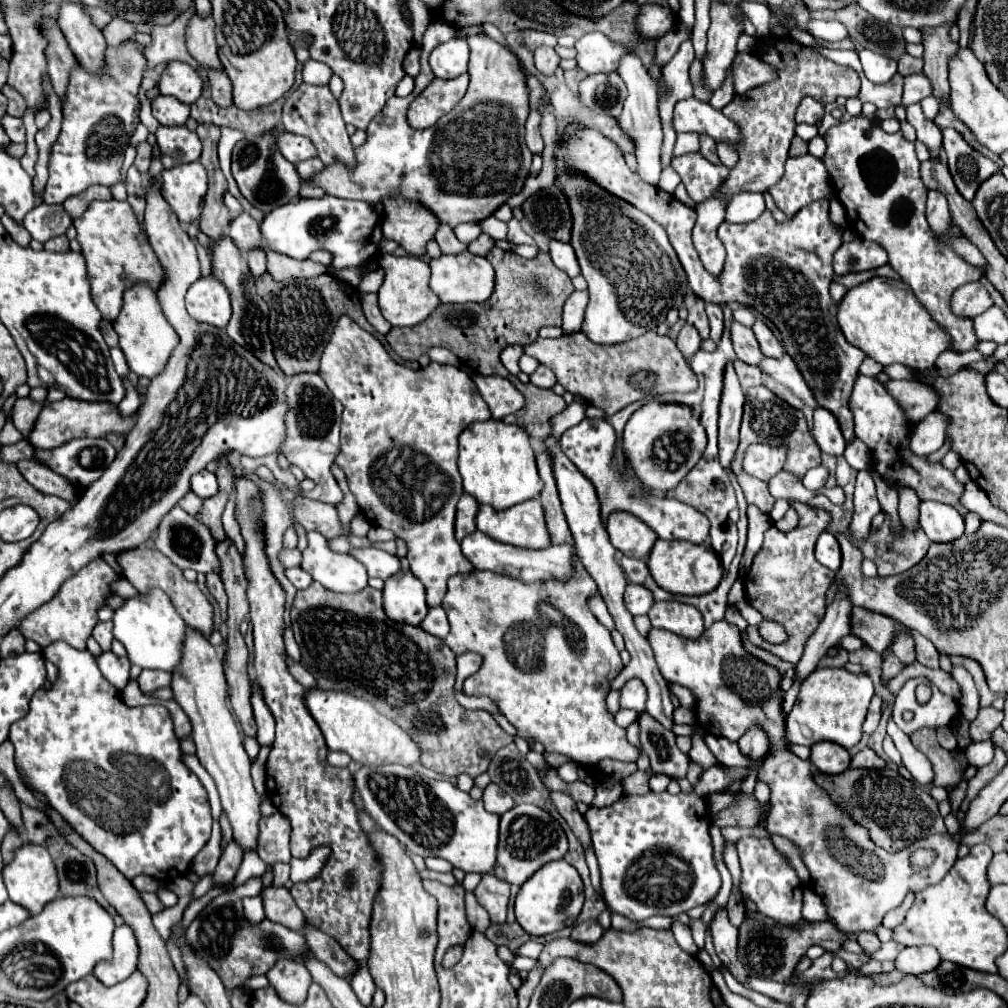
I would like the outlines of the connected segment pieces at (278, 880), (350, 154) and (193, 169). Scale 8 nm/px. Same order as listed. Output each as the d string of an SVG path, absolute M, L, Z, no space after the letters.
M274 863L274 885L284 885L290 879L290 865L288 863Z
M302 83L284 103L282 125L288 133L308 137L314 143L318 157L322 159L324 165L330 165L330 161L336 161L336 159L346 161L348 165L354 163L354 147L352 147L350 137L346 133L346 125L344 125L342 113L340 113L340 105L338 105L338 99L332 95L328 85L316 87L316 85Z
M196 163L176 165L162 171L162 195L178 215L180 223L192 223L202 213L202 201L206 195L206 169Z

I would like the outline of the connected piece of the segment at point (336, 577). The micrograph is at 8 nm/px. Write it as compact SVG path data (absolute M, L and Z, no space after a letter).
M318 531L308 533L308 547L302 551L300 567L312 575L314 581L322 583L326 589L334 593L358 593L368 585L368 573L360 561L350 557L348 553L336 553L326 547L326 537Z

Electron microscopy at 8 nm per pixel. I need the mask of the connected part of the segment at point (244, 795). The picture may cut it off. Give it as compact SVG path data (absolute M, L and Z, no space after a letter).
M186 627L186 639L182 645L182 661L172 671L174 699L182 705L186 715L192 721L192 739L196 743L196 757L204 765L204 769L212 775L222 807L230 817L234 839L242 849L256 849L258 839L258 821L260 821L260 803L266 795L258 795L250 777L250 759L242 745L240 729L226 707L226 679L222 669L222 659L216 649L210 645L208 637L198 633L192 627Z

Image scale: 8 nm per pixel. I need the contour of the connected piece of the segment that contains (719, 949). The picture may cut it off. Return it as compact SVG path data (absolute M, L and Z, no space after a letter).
M726 911L716 913L716 917L710 925L710 933L712 933L712 941L714 941L714 951L716 951L718 959L722 961L722 965L734 975L736 981L744 983L750 975L746 973L744 965L736 957L738 929L734 925L730 925Z

